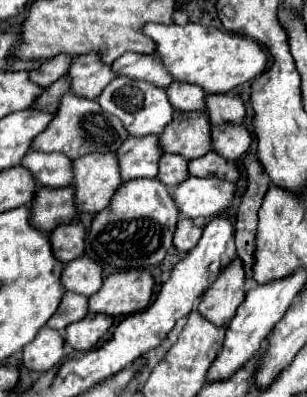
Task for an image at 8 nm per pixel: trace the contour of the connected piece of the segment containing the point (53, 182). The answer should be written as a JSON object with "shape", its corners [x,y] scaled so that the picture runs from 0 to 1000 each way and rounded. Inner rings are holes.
{"shape":[[[101,380],[68,416],[88,421],[121,461],[147,471],[218,471],[238,461],[238,406],[205,385]]]}

